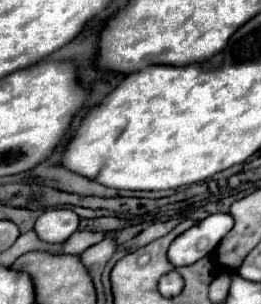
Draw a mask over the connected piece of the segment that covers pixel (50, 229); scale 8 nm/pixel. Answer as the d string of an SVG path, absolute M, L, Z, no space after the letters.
M56 208L56 210L46 210L44 214L38 216L34 224L34 232L38 234L40 240L58 244L70 238L78 230L78 216L68 210L68 208Z

